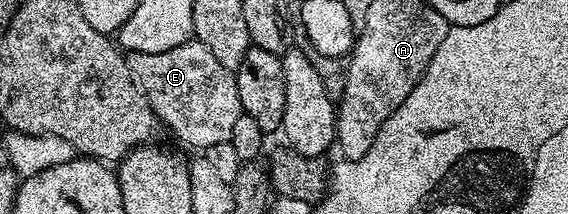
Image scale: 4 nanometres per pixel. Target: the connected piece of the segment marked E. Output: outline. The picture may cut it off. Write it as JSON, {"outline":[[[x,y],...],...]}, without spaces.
{"outline":[[[191,41],[170,52],[127,55],[132,79],[152,105],[157,119],[164,122],[188,146],[206,148],[230,140],[234,124],[242,112],[238,100],[236,75],[218,64],[214,52],[201,42]]]}

